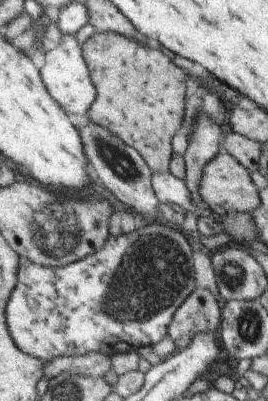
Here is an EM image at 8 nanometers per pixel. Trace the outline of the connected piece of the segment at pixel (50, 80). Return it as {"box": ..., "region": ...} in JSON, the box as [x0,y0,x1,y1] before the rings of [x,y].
{"box":[41,35,96,115],"region":[[[77,35],[62,37],[62,43],[51,45],[45,52],[45,64],[41,67],[42,79],[50,95],[68,112],[76,115],[88,115],[90,105],[96,97],[96,85],[92,81],[89,67],[83,56],[83,47],[78,43]]]}

